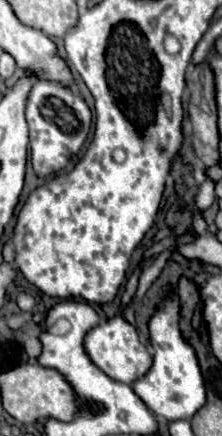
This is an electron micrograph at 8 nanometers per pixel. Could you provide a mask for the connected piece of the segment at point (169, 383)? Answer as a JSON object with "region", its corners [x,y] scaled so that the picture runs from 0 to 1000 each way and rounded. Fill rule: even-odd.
{"region":[[[788,674],[752,679],[734,702],[689,720],[671,761],[698,798],[689,839],[644,867],[599,876],[599,894],[689,950],[743,954],[752,963],[860,963],[860,954],[923,927],[923,885],[878,803],[833,784],[806,757],[806,683]]]}

